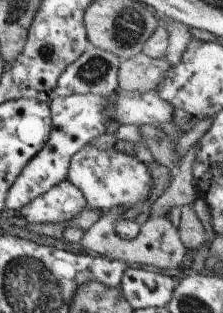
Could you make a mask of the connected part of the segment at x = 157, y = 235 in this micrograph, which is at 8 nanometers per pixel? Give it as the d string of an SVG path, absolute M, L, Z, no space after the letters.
M196 143L196 145L193 145L190 148L187 155L180 162L178 173L176 173L176 175L174 175L174 177L171 179L170 185L164 190L164 193L162 193L162 195L160 195L160 197L158 197L158 199L156 199L156 201L151 205L148 220L141 226L138 237L136 237L136 239L125 240L125 239L122 239L117 234L117 231L116 231L116 228L115 228L116 221L121 218L121 216L123 215L123 212L126 208L125 207L113 207L112 209L107 210L107 212L104 213L104 215L102 215L102 217L92 227L90 227L89 230L86 230L83 233L83 238L81 239L80 242L81 242L81 245L83 246L84 252L87 252L87 253L92 254L92 255L104 256L104 257L110 258L111 260L120 260L120 261L126 262L127 264L138 263L138 265L152 265L154 267L158 267L158 269L178 269L179 267L182 267L183 266L182 263L184 263L184 259L186 259L186 257L184 255L187 254L188 249L186 248L186 246L184 246L184 243L182 242L182 240L180 240L180 236L178 236L178 229L170 221L169 213L170 213L170 210L172 208L175 208L176 206L183 206L183 205L186 205L186 204L190 204L192 201L200 203L200 197L198 196L198 191L197 191L197 189L194 185L193 173L192 173L192 170L191 170L192 166L193 166L193 163L194 163L194 160L195 160L195 147L196 146L197 146L197 143Z

